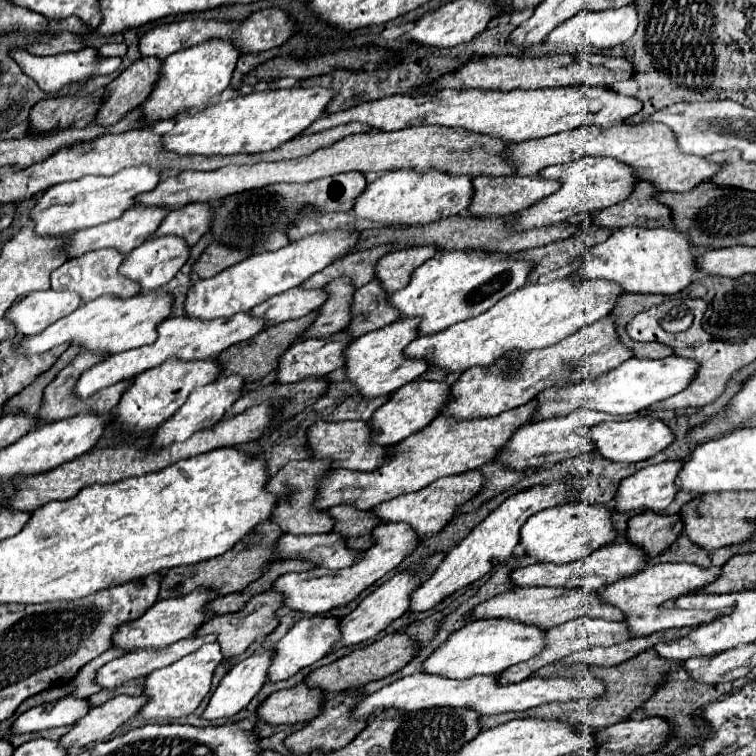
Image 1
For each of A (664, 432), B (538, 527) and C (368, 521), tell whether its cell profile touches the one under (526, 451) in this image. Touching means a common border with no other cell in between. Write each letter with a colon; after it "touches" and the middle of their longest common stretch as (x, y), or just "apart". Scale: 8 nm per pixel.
A: touches (594, 427)
B: apart
C: apart

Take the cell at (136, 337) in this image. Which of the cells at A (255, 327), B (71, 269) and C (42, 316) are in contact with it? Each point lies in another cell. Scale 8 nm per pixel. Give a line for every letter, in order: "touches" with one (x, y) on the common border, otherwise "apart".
A: touches (143, 344)
B: touches (113, 295)
C: touches (51, 324)

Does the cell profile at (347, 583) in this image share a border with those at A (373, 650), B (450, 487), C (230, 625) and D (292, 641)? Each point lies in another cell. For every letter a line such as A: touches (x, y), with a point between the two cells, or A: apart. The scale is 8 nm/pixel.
A: apart
B: touches (408, 524)
C: touches (281, 595)
D: touches (314, 615)

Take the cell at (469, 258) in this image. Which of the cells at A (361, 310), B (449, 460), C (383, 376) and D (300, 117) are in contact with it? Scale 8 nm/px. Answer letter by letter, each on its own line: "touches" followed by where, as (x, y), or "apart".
A: touches (392, 306)
B: apart
C: touches (413, 318)
D: apart

